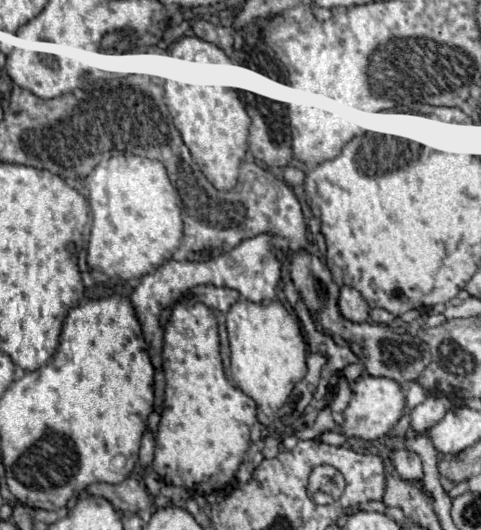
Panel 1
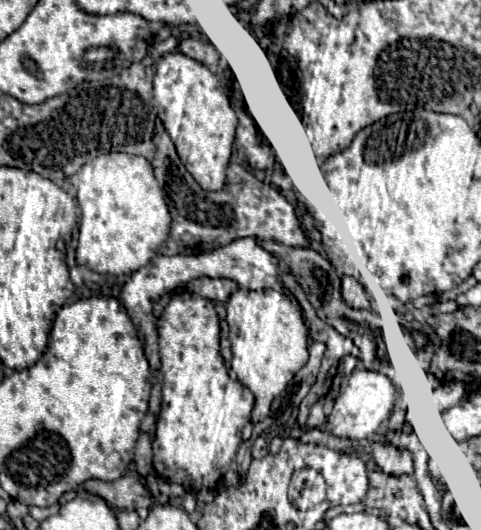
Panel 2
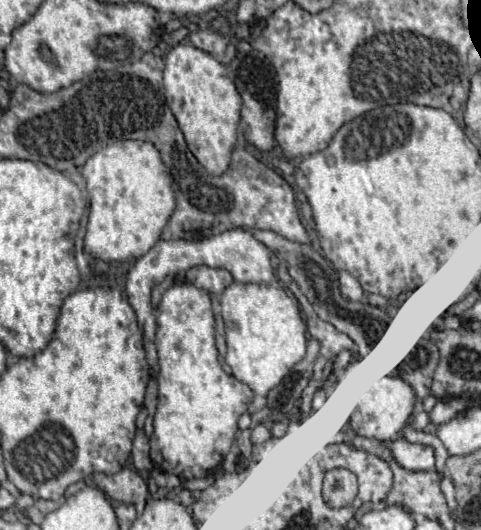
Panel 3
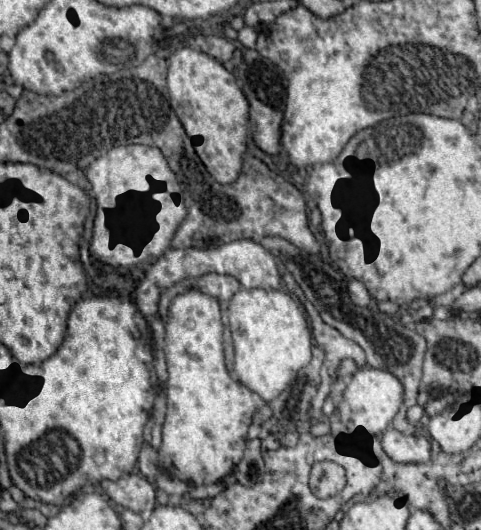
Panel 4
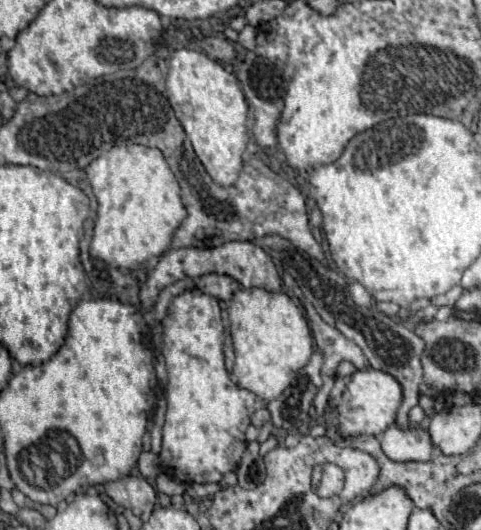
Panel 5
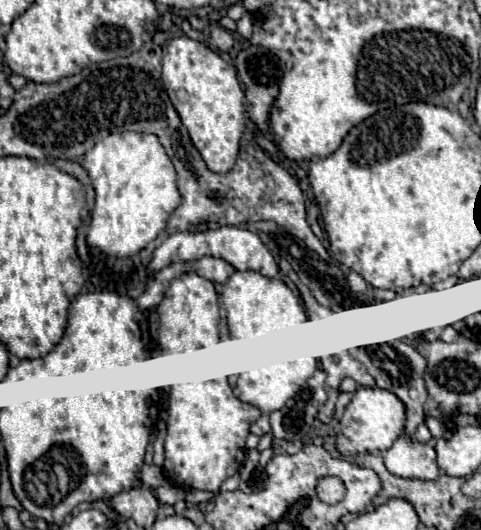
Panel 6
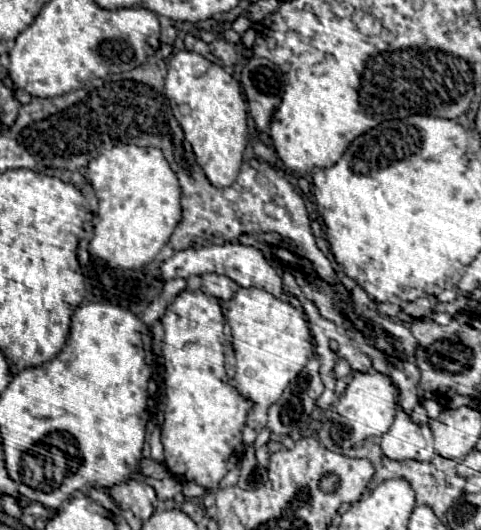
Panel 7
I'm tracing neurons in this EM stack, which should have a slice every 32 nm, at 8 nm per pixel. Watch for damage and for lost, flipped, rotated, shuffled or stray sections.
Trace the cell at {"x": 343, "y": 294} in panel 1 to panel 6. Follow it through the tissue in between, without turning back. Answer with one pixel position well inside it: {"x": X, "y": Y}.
{"x": 355, "y": 281}

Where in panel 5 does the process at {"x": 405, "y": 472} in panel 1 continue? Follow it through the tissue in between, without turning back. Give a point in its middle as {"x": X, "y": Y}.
{"x": 414, "y": 445}

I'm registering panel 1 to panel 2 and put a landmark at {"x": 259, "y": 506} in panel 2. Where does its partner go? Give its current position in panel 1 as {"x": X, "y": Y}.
{"x": 275, "y": 503}

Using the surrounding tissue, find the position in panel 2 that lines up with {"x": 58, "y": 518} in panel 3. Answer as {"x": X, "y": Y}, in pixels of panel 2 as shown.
{"x": 52, "y": 526}

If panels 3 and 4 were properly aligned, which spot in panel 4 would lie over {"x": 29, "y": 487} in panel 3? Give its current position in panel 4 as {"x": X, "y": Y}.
{"x": 32, "y": 489}

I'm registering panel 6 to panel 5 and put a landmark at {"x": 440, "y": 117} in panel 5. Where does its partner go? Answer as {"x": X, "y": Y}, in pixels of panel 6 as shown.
{"x": 437, "y": 105}

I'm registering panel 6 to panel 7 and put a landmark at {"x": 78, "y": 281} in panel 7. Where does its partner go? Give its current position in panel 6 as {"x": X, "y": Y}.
{"x": 76, "y": 273}

